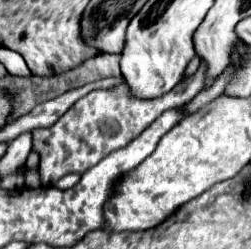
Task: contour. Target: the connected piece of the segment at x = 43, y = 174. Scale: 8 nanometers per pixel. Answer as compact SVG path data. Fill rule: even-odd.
M201 65L193 77L179 83L163 97L155 97L155 101L139 101L137 97L131 97L131 93L127 93L127 83L119 83L109 89L89 91L71 109L67 109L65 115L61 115L55 125L33 131L33 149L41 157L39 175L42 186L55 185L67 173L85 173L89 167L97 165L111 151L125 147L145 127L149 127L163 111L189 103L203 87L203 79L205 67Z

